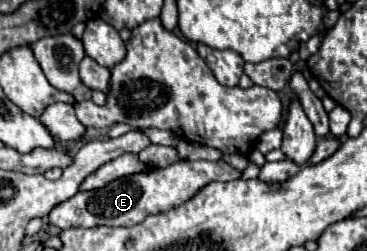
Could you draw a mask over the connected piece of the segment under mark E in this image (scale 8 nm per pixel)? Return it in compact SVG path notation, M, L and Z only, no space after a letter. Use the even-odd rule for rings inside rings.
M181 161L165 169L153 169L151 173L137 173L131 177L117 179L103 189L77 191L71 199L51 209L49 221L57 225L59 229L97 227L97 225L133 227L141 223L147 215L157 215L173 207L179 207L211 181L231 181L231 179L239 179L239 175L241 173L233 169L231 165L227 165L225 161L215 161L215 163L213 161Z

